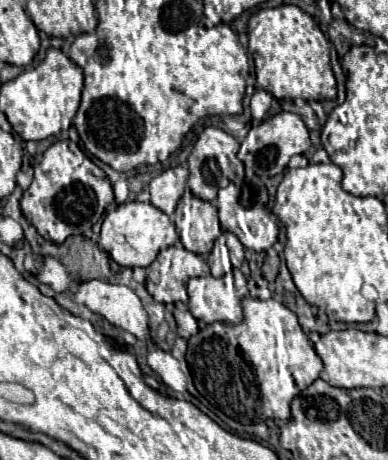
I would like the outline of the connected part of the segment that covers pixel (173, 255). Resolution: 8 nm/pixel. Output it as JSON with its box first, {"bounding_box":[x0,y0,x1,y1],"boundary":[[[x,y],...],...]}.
{"bounding_box":[146,240,210,302],"boundary":[[[180,240],[180,244],[174,244],[170,248],[164,248],[158,258],[146,268],[146,274],[148,274],[148,280],[146,280],[146,288],[148,292],[154,296],[154,300],[158,302],[188,302],[188,294],[186,294],[186,282],[192,278],[192,276],[208,276],[210,274],[210,268],[208,268],[208,262],[204,260],[204,256],[200,254],[194,254],[194,252],[188,252]]]}

